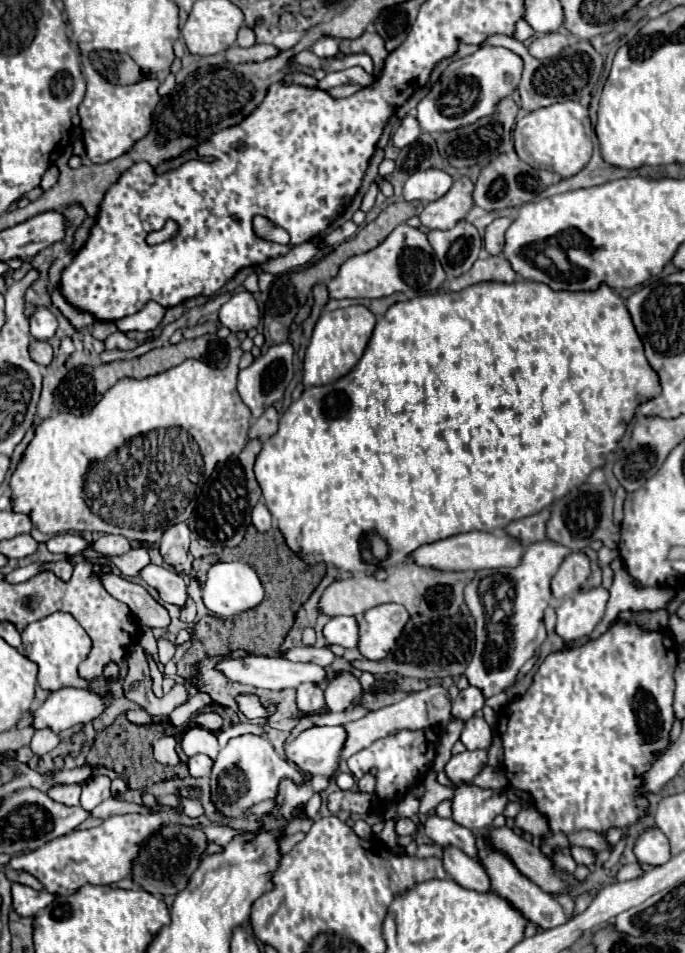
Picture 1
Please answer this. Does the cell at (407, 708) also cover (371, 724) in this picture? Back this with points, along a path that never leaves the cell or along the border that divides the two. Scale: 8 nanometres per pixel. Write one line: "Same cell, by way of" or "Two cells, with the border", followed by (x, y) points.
Same cell, by way of (391, 717)

